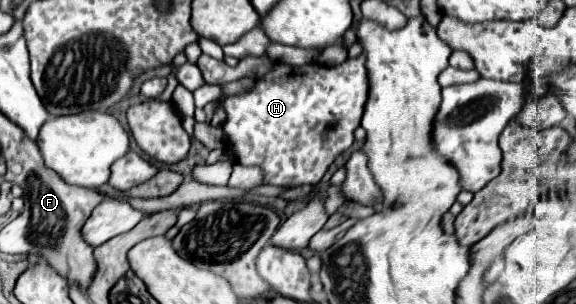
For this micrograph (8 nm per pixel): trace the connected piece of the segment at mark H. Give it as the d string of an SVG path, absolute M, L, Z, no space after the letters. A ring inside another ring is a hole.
M356 56L356 58L348 58L346 62L338 64L338 66L320 66L320 64L306 64L302 68L292 68L286 64L276 64L264 78L260 78L252 90L238 94L238 96L228 96L222 100L222 106L226 110L226 122L224 122L224 132L230 140L230 148L236 154L236 160L244 166L260 166L264 170L264 182L266 184L274 184L274 186L302 186L302 184L318 184L324 176L324 172L328 170L328 166L336 160L338 154L342 154L344 150L348 150L354 142L354 130L360 126L360 118L364 112L364 104L368 100L368 80L366 80L366 56Z

